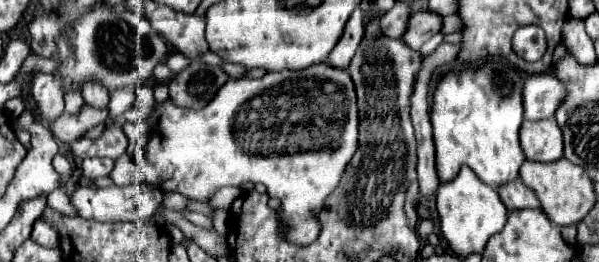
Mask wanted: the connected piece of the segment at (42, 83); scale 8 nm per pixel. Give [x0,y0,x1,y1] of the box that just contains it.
[32,73,64,123]

